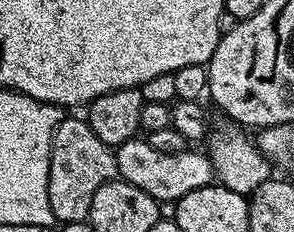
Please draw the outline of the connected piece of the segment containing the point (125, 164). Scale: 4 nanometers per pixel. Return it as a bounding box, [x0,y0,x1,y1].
[114,139,215,202]

